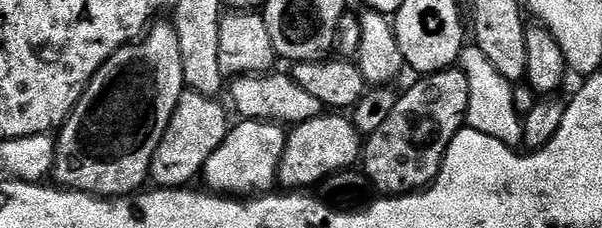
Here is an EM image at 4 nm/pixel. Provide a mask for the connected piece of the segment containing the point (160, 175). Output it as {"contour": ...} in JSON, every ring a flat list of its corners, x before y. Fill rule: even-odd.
{"contour":[[190,89,184,90,181,101,177,101,177,109,169,121,169,129,165,129,165,137,161,137,157,153,153,153,149,179,156,188,183,189,190,184,187,183,190,179,200,178,203,166,225,141,229,130,228,108,223,108,219,102,218,98,210,95,202,95]]}

